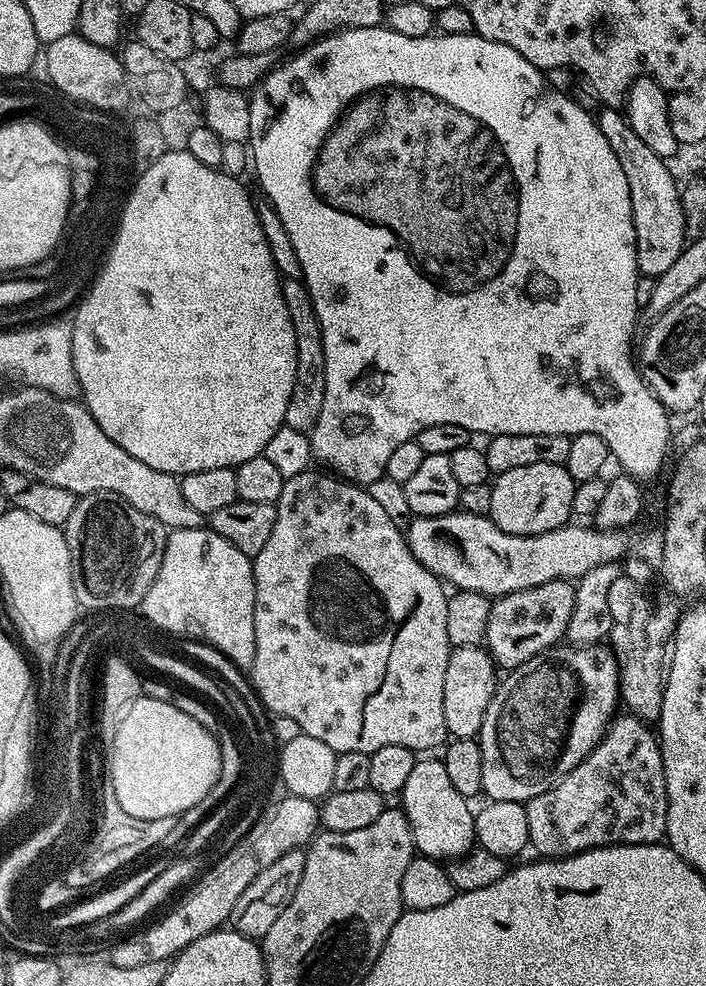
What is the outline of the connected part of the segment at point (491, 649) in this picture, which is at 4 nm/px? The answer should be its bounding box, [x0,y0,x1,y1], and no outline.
[484,580,576,669]

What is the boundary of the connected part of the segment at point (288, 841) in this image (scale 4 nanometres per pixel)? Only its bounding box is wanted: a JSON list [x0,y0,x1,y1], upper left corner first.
[111,794,321,966]

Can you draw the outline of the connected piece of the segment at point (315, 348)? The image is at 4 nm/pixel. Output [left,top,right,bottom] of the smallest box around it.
[282,279,326,434]

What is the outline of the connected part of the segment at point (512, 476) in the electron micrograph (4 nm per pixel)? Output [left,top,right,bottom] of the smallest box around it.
[488,462,577,534]

